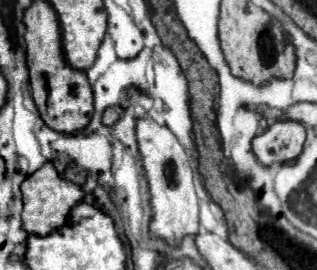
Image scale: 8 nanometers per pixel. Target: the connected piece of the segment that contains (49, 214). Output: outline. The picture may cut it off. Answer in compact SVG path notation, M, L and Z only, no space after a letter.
M44 163L36 173L32 173L30 177L26 177L20 185L22 191L22 227L26 233L30 235L48 235L52 233L52 229L58 229L60 225L64 225L64 217L68 217L68 213L72 211L72 207L84 197L84 191L62 179L52 163Z

